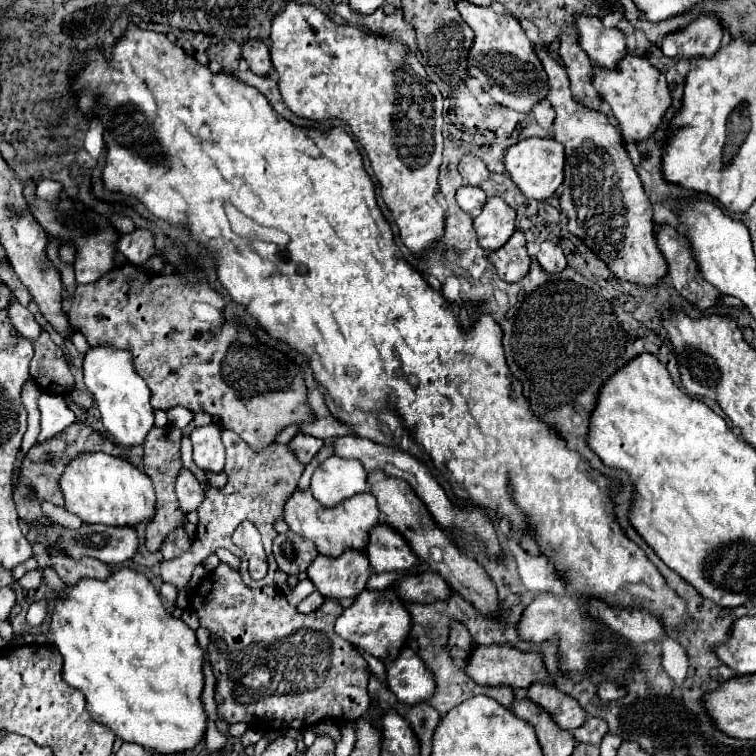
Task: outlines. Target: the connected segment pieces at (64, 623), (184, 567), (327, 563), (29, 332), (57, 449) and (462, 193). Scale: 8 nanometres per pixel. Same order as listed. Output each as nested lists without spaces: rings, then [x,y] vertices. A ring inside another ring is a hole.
[[[120,568],[114,570],[106,580],[96,580],[96,578],[82,578],[82,582],[74,584],[74,586],[66,586],[64,592],[60,592],[54,598],[54,606],[52,606],[52,622],[50,622],[50,630],[46,632],[46,642],[56,646],[64,658],[64,670],[62,670],[62,678],[76,690],[80,690],[86,698],[86,708],[90,712],[90,716],[100,722],[110,726],[116,736],[120,736],[124,742],[136,742],[142,744],[144,748],[150,748],[154,752],[160,754],[172,754],[172,752],[184,752],[188,748],[194,748],[198,744],[198,740],[204,736],[206,732],[206,712],[202,708],[200,702],[200,692],[204,688],[204,674],[202,674],[202,664],[204,664],[204,652],[196,640],[196,632],[192,628],[188,628],[182,620],[176,620],[172,614],[168,614],[162,606],[162,600],[158,596],[158,592],[154,590],[152,582],[142,574],[136,572],[132,568]]]
[[[232,430],[222,432],[222,442],[226,446],[224,472],[228,474],[228,484],[222,490],[208,488],[206,498],[198,508],[200,522],[196,528],[196,538],[182,558],[168,560],[168,562],[160,564],[162,580],[176,586],[178,590],[190,590],[192,588],[190,579],[196,564],[200,564],[210,554],[214,554],[216,548],[226,548],[233,551],[235,545],[232,542],[232,534],[236,530],[236,526],[244,520],[250,520],[258,528],[258,532],[262,534],[264,550],[268,554],[268,574],[262,580],[262,584],[284,588],[288,576],[282,574],[282,570],[278,570],[278,564],[274,562],[274,556],[272,556],[272,542],[278,534],[274,530],[274,522],[282,520],[284,504],[294,494],[296,482],[304,472],[304,464],[300,464],[298,458],[286,446],[274,448],[274,444],[270,444],[270,446],[266,446],[266,450],[256,452]]]
[[[346,550],[338,558],[318,554],[308,566],[308,578],[324,598],[352,598],[358,596],[368,580],[368,558],[358,550]]]
[[[10,292],[10,304],[8,304],[6,312],[8,312],[10,324],[12,324],[24,338],[30,338],[30,340],[38,338],[38,334],[40,334],[40,330],[42,330],[40,324],[34,320],[32,312],[18,302],[18,298],[14,296],[14,292]]]
[[[70,424],[64,432],[56,434],[56,436],[50,438],[48,442],[36,444],[34,448],[30,448],[30,452],[26,454],[26,458],[24,458],[24,462],[22,462],[18,488],[16,488],[16,492],[14,492],[14,502],[16,502],[16,506],[18,506],[18,516],[24,518],[24,520],[28,520],[28,522],[32,522],[32,524],[38,526],[38,528],[44,528],[44,526],[52,524],[52,522],[42,514],[40,502],[42,502],[42,500],[48,500],[48,502],[52,502],[52,504],[56,504],[56,506],[64,506],[62,492],[58,490],[58,478],[60,478],[66,462],[70,462],[72,458],[76,458],[78,454],[88,452],[88,450],[92,450],[92,452],[116,454],[116,456],[120,456],[120,458],[126,458],[126,454],[124,454],[118,446],[114,446],[114,444],[108,442],[108,440],[104,440],[96,430],[92,430],[92,428],[86,426],[86,424]],[[28,486],[36,488],[38,500],[28,500],[28,498],[26,498]]]
[[[462,186],[458,192],[456,192],[456,202],[458,206],[464,210],[464,212],[480,212],[482,206],[486,204],[488,196],[484,194],[482,188],[474,188],[474,186]]]

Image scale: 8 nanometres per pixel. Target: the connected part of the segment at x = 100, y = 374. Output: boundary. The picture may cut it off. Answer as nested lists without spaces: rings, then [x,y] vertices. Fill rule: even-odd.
[[[90,348],[84,358],[84,384],[94,396],[94,404],[102,414],[102,424],[116,444],[142,446],[154,426],[154,408],[150,406],[146,382],[132,368],[130,354],[112,348]]]

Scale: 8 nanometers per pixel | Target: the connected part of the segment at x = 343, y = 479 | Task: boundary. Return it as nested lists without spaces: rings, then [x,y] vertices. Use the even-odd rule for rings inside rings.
[[[326,458],[312,474],[310,492],[326,506],[334,508],[346,498],[366,490],[366,472],[360,462],[344,458]]]

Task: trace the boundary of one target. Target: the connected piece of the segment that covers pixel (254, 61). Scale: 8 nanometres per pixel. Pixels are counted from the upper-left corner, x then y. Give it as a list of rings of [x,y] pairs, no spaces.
[[[248,38],[244,44],[242,44],[242,58],[248,62],[250,70],[254,74],[260,74],[260,76],[266,76],[272,68],[272,62],[270,62],[270,52],[268,52],[268,44],[264,40],[258,40],[258,38]]]

